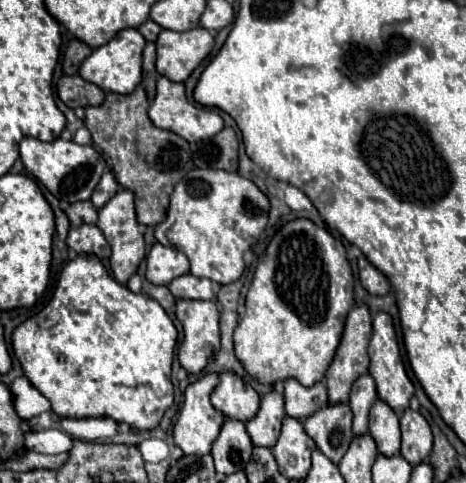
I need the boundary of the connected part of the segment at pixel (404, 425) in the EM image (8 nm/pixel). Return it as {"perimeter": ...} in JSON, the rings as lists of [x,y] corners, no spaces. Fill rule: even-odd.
{"perimeter":[[[406,409],[400,417],[400,429],[402,429],[400,455],[410,465],[422,463],[432,449],[432,431],[428,421],[418,411]]]}

